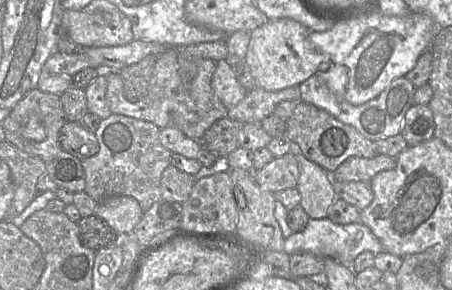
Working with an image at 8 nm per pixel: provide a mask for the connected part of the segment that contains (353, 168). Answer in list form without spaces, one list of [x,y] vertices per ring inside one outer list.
[[[377,154],[373,158],[349,157],[333,171],[332,178],[337,181],[366,181],[381,171],[394,169],[396,157]]]

